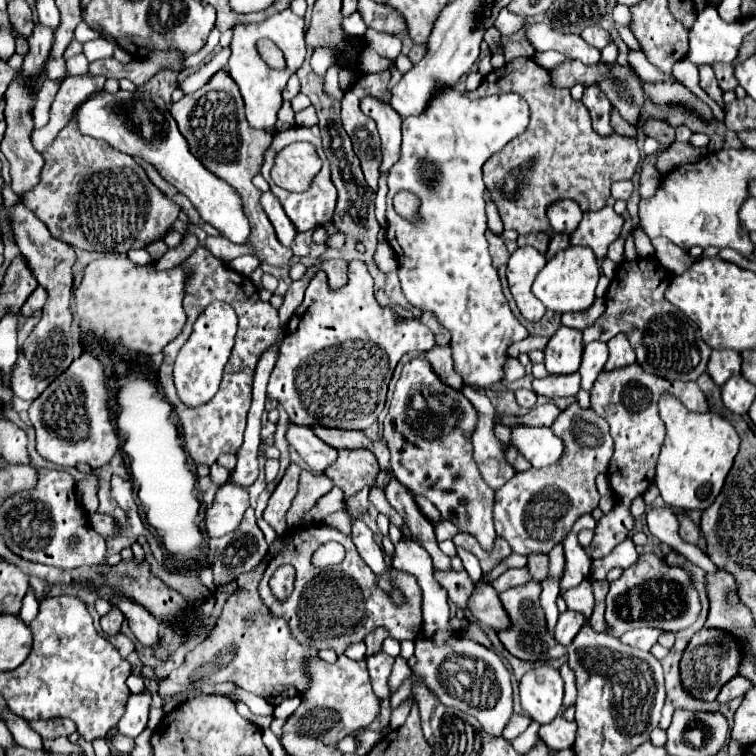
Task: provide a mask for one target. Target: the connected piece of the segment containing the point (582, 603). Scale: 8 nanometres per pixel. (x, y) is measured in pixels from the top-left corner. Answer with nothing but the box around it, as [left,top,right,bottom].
[564,578,594,618]

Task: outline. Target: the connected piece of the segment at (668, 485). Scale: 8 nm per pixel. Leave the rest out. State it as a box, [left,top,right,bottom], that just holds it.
[656,392,740,510]

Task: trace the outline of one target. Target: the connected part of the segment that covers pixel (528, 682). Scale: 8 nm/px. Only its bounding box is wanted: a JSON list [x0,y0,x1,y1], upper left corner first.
[520,666,564,724]

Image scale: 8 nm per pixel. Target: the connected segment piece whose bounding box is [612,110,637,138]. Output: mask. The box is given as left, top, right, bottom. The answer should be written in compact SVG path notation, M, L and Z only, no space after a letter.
M612 110L612 126L614 126L616 134L622 134L622 136L626 137L637 137L637 128L630 126L626 120L622 120L622 116L616 110Z

